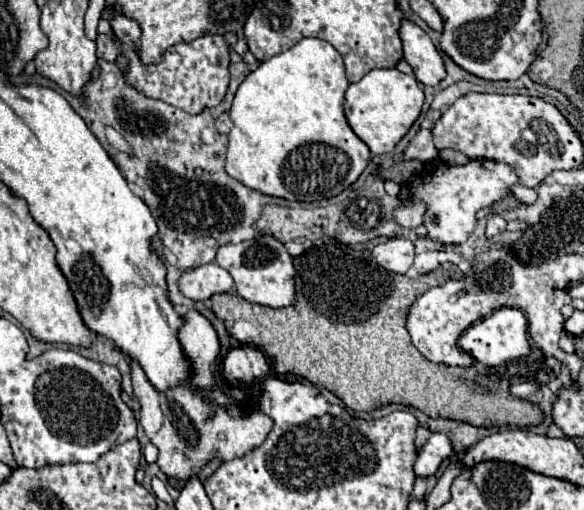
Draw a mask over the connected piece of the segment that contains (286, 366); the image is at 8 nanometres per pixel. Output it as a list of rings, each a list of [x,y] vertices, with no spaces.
[[[338,244],[312,246],[304,254],[294,258],[296,268],[296,302],[282,308],[254,310],[250,318],[258,322],[258,342],[254,342],[272,362],[277,376],[293,374],[310,380],[316,386],[324,386],[336,394],[348,408],[356,412],[370,412],[384,404],[406,404],[426,412],[430,418],[450,418],[458,422],[468,422],[472,426],[536,426],[542,422],[542,410],[522,398],[514,398],[504,382],[486,382],[484,366],[472,368],[452,368],[446,364],[434,364],[426,360],[410,342],[404,328],[410,304],[422,296],[428,288],[444,284],[448,278],[462,278],[458,266],[446,264],[430,274],[420,274],[418,278],[408,278],[402,274],[388,272],[380,268],[370,252],[354,252]]]

